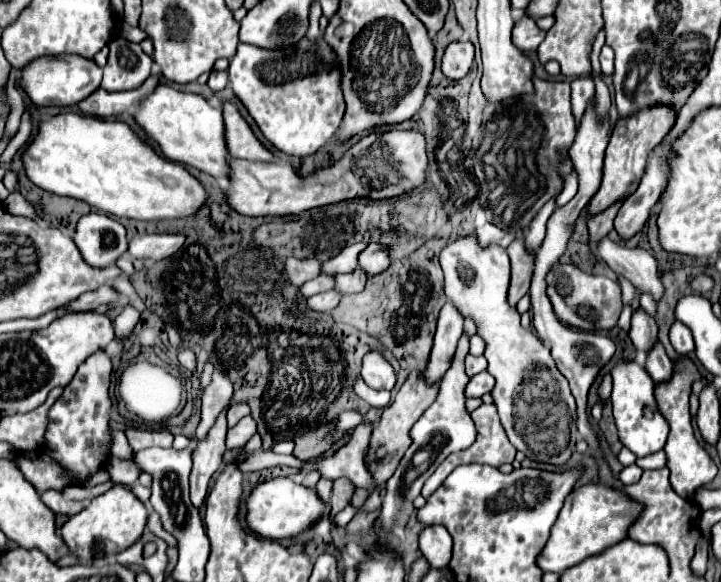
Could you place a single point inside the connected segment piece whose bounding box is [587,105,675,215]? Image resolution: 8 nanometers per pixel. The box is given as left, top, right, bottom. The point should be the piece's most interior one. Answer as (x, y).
(633, 137)

